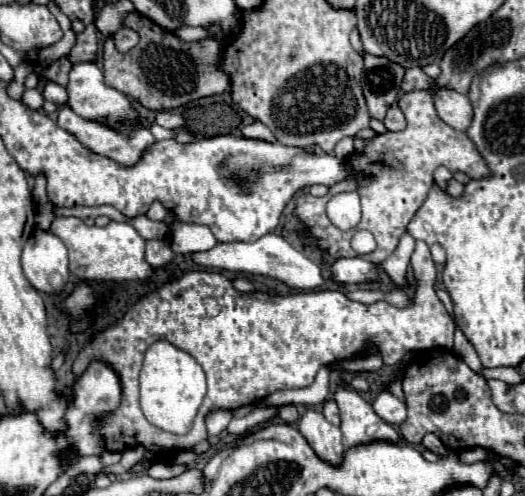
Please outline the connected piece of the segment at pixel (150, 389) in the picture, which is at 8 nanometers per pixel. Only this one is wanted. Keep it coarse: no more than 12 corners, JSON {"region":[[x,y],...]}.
{"region":[[165,341],[147,349],[141,411],[187,433],[205,391],[189,353]]}

